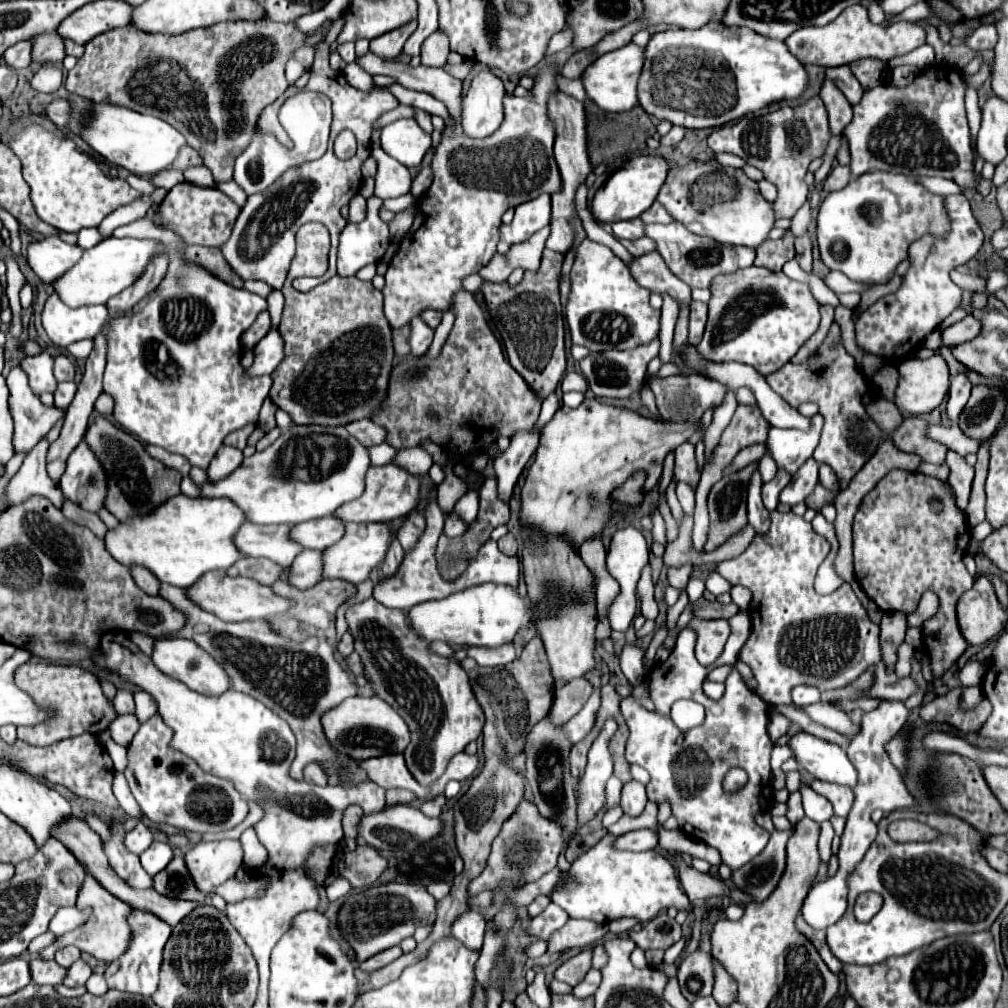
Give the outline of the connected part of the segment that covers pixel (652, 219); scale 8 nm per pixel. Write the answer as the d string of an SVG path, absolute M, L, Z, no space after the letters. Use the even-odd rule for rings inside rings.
M655 201L648 210L643 212L640 218L644 223L669 224L673 221L671 215L658 201Z

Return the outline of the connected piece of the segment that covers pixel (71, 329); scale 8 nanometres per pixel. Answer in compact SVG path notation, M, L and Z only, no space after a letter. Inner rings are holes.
M52 294L46 300L42 312L44 330L54 330L54 342L58 342L58 346L62 348L68 344L68 340L94 338L106 324L106 320L106 306L70 308L62 302L62 298L58 298L58 294ZM62 334L66 334L66 338L62 338Z

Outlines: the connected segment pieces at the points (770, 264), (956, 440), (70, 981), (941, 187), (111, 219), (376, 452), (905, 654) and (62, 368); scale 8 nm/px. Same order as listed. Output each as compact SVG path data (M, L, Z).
M788 230L786 236L782 240L770 240L770 242L764 242L758 250L756 250L756 260L754 264L756 266L764 266L764 268L770 268L774 272L780 272L784 262L792 260L794 258L794 236L792 232Z
M928 426L926 436L946 444L950 450L958 454L968 454L968 452L978 450L978 442L968 438L958 426Z
M78 960L78 962L74 962L74 964L68 968L68 976L66 976L66 980L64 980L64 986L70 986L70 988L74 988L74 986L84 986L86 980L90 978L90 974L92 974L90 966L88 966L84 960Z
M918 178L918 184L924 186L926 190L932 190L932 194L938 194L938 196L962 192L958 184L954 184L952 180L944 180L944 178Z
M142 196L140 200L134 200L134 204L130 202L128 206L120 206L114 214L108 214L104 218L104 222L98 226L98 230L100 230L100 234L104 238L108 238L114 232L114 228L144 218L146 212L148 212L148 208L150 208L150 198L148 196Z
M386 442L384 444L380 444L380 446L370 446L368 448L368 452L370 452L370 460L372 460L372 466L382 466L382 464L392 464L392 460L394 460L394 456L398 454L398 450L396 448L390 448Z
M906 642L898 648L898 659L895 666L895 673L899 678L908 677L912 669L915 649Z
M56 356L54 358L54 376L58 382L64 382L64 380L74 380L74 364L70 358L66 356Z

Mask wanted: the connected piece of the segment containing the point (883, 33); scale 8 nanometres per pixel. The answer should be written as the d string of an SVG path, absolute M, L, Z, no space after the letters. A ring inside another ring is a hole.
M860 4L846 8L834 22L826 26L804 26L798 28L794 34L786 38L790 52L800 58L804 64L818 64L818 66L842 66L850 64L858 58L878 58L888 62L894 56L902 56L926 42L926 34L920 26L912 26L910 22L892 22L890 26L872 24L868 20L868 10Z

